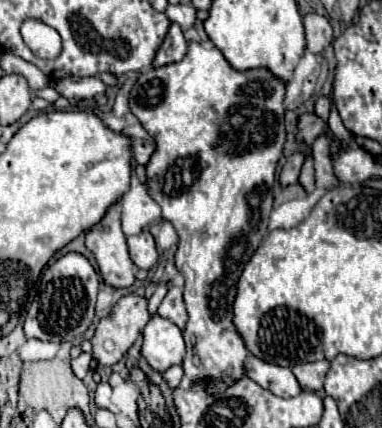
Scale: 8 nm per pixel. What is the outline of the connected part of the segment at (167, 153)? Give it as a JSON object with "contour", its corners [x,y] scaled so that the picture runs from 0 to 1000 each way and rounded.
{"contour":[[[497,98],[482,140],[366,173],[340,215],[340,262],[408,332],[403,360],[382,383],[382,444],[424,486],[424,509],[461,533],[471,556],[461,626],[487,659],[482,706],[492,720],[492,752],[482,766],[482,874],[497,893],[539,888],[545,916],[586,911],[639,869],[649,818],[607,757],[607,706],[618,692],[618,659],[675,579],[712,495],[723,383],[749,332],[743,210],[749,196],[702,164],[670,159],[623,168],[592,145],[571,112],[534,112],[518,98]]]}

